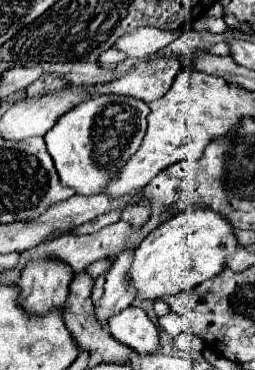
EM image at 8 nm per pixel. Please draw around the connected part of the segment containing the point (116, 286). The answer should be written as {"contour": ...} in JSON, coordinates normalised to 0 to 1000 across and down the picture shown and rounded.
{"contour":[[[522,673],[482,678],[467,695],[451,695],[435,727],[412,738],[412,792],[373,824],[373,857],[388,873],[420,873],[443,846],[506,830],[529,808],[529,792],[514,776],[498,776],[498,722],[514,722],[514,689]]]}

